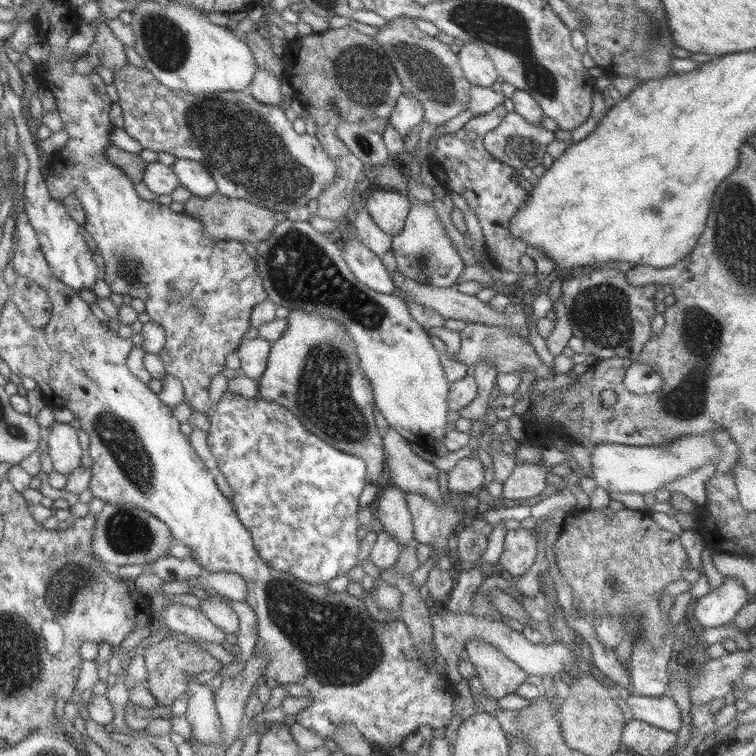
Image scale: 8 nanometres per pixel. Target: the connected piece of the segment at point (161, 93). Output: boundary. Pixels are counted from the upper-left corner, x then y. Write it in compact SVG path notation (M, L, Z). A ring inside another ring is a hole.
M125 63L113 73L113 88L121 110L122 129L139 143L142 149L165 152L174 158L198 162L211 174L217 184L217 193L230 199L261 205L267 209L284 212L305 206L317 198L335 178L335 165L321 149L316 137L293 131L283 115L282 106L266 106L254 100L247 92L221 92L220 94L191 95L168 90L153 78L147 69Z

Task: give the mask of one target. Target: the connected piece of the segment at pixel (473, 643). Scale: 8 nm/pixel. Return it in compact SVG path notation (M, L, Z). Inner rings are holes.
M479 638L467 640L464 650L465 656L475 667L476 676L483 686L483 694L489 699L515 693L517 687L527 681L528 675L521 668Z

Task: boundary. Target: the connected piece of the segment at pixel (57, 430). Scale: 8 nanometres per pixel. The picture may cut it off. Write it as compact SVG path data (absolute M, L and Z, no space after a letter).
M54 422L47 430L47 452L55 473L67 475L80 467L83 455L76 430L67 423Z

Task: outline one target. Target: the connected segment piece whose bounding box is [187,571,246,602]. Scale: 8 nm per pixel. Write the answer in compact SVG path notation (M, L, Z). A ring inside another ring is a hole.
M202 571L200 577L189 580L187 585L201 590L211 589L223 598L243 602L245 600L245 582L235 574L229 572L209 573Z

